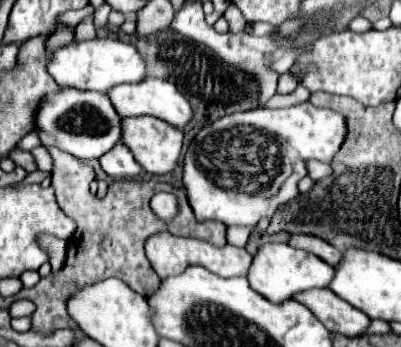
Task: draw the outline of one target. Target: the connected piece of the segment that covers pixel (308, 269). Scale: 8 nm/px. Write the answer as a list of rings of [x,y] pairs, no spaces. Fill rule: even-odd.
[[[264,243],[258,247],[252,265],[248,269],[248,283],[254,291],[266,297],[272,303],[282,303],[290,299],[298,291],[314,289],[314,287],[328,287],[334,277],[334,267],[324,263],[312,253],[302,249],[294,249],[288,243]]]

